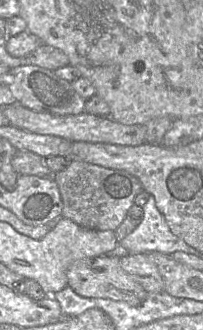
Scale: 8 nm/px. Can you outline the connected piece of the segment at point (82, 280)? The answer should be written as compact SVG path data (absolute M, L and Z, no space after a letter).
M99 256L74 262L67 270L68 286L78 295L85 298L103 298L123 301L131 306L140 306L148 293L143 286L120 265L116 256Z

